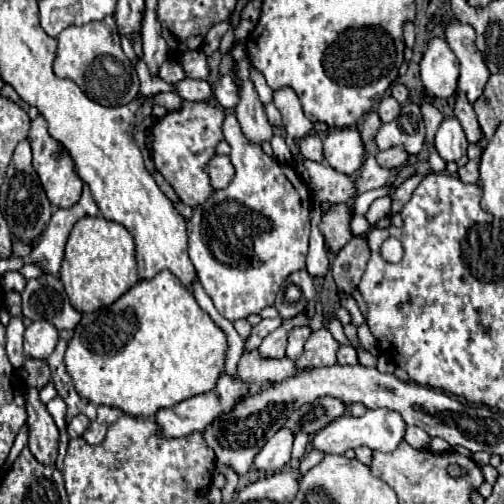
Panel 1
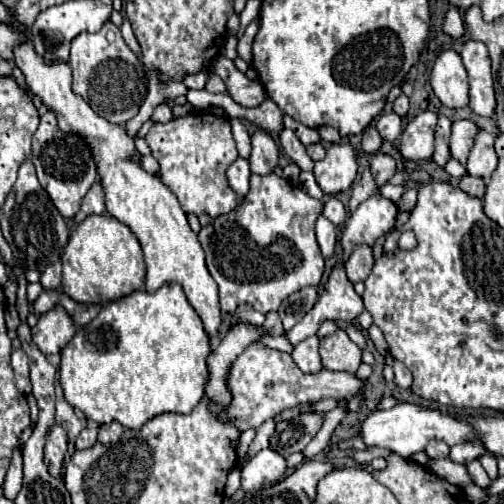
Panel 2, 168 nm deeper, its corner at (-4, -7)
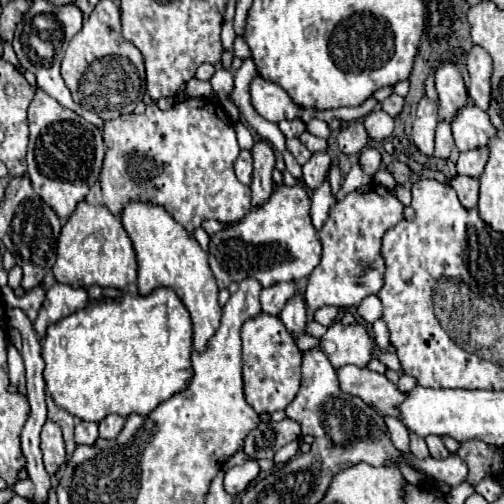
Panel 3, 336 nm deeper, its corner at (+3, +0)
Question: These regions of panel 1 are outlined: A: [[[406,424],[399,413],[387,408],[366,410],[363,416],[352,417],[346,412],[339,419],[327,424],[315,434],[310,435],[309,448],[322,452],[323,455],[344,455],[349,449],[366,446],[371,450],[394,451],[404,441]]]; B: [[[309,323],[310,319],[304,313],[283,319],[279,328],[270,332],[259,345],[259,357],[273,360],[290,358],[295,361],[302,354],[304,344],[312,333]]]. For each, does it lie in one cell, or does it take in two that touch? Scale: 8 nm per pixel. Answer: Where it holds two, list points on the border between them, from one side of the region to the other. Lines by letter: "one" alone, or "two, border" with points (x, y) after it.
A: one
B: two, border (307, 325), (294, 325), (286, 333), (286, 357)

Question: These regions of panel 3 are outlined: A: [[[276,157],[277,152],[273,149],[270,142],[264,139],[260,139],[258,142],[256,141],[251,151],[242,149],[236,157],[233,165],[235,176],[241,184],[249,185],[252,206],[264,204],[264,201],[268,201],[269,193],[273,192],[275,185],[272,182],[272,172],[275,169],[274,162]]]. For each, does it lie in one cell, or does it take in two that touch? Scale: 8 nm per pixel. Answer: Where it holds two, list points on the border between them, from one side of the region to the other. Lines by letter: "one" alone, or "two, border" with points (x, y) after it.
A: two, border (251, 151), (252, 170), (249, 184)

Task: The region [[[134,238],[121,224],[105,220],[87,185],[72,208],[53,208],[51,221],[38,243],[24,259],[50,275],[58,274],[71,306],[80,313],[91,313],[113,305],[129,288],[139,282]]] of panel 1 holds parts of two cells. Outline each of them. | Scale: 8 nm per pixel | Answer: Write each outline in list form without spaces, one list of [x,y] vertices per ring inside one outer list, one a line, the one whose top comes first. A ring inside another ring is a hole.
[[[84,185],[80,200],[75,206],[67,209],[53,208],[51,221],[24,262],[38,265],[44,273],[58,274],[64,257],[65,245],[73,225],[85,216],[98,215],[100,215],[99,208],[91,196],[91,191],[87,185]]]
[[[85,216],[71,229],[58,272],[71,306],[80,313],[91,313],[113,305],[139,282],[134,238],[121,224],[102,216]]]

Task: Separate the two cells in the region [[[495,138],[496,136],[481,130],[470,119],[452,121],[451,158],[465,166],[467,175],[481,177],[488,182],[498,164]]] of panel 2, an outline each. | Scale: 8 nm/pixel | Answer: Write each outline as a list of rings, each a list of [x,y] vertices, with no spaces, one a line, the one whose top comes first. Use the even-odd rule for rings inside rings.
[[[470,119],[452,121],[452,134],[450,137],[451,158],[457,159],[464,166],[479,130],[478,124]]]
[[[479,130],[464,165],[467,175],[481,177],[485,182],[488,182],[498,164],[498,157],[494,148],[495,138],[496,136],[492,133]]]

